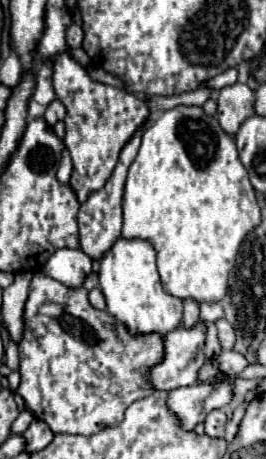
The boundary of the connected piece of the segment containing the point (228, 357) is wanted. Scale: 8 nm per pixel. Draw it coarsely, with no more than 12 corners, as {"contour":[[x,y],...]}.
{"contour":[[223,351],[219,366],[241,372],[249,362],[241,354]]}

